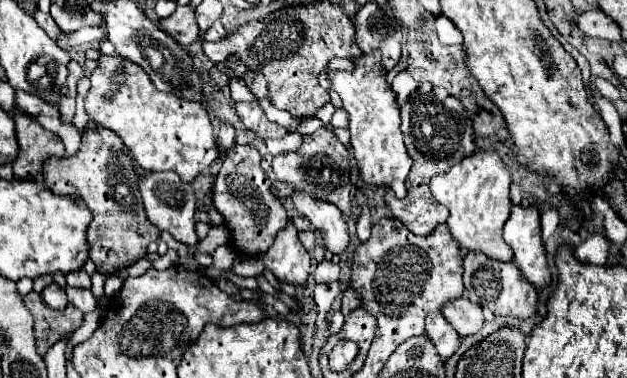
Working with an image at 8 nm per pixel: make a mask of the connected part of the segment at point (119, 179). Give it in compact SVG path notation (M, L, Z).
M86 128L82 134L82 150L74 158L54 158L44 164L44 180L48 188L58 196L76 196L92 210L90 224L90 260L98 272L106 274L128 260L140 260L146 256L146 246L160 236L160 230L148 220L138 198L138 176L132 166L132 158L126 156L124 142L110 130Z

